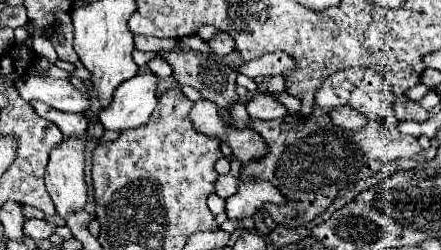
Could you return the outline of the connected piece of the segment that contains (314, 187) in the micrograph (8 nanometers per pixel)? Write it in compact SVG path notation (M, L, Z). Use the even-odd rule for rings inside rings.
M348 68L326 78L316 90L314 114L290 114L278 120L250 118L248 128L258 132L266 142L266 154L242 166L240 176L244 182L266 180L282 192L286 202L282 206L264 206L264 212L282 226L304 226L336 198L338 190L356 184L358 180L374 176L382 166L398 158L412 158L420 152L414 136L400 134L392 110L392 92L382 76L368 68ZM348 105L366 114L368 126L358 132L334 128L328 112L338 106Z

